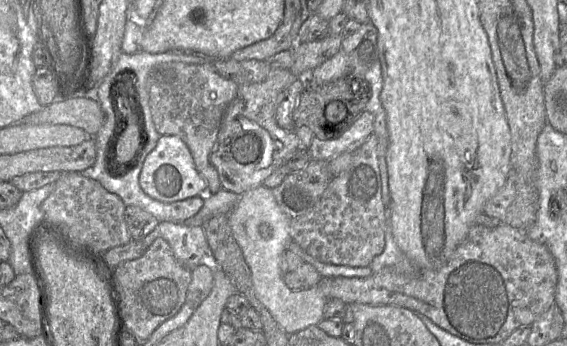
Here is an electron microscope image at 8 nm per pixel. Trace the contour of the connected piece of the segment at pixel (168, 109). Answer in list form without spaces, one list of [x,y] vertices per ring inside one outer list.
[[[180,61],[155,65],[147,77],[152,119],[160,135],[175,135],[188,146],[195,166],[205,179],[207,193],[222,189],[218,172],[210,162],[226,108],[236,97],[240,85],[221,76],[213,63],[189,64]]]

